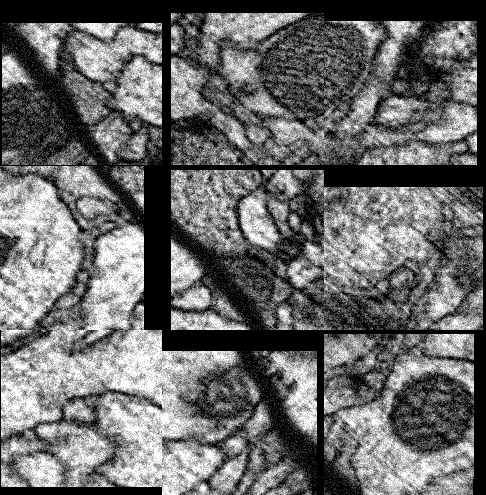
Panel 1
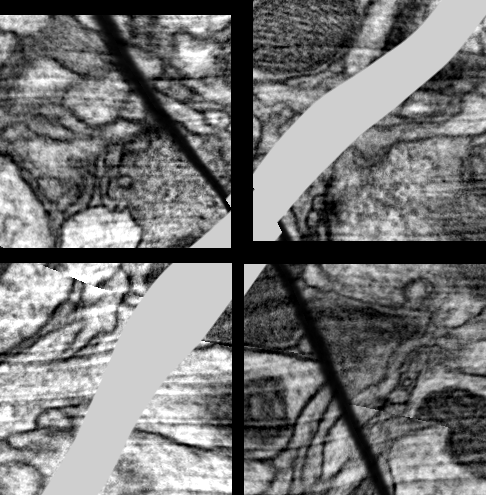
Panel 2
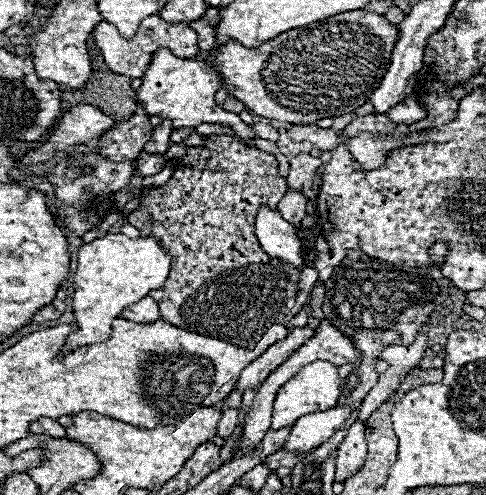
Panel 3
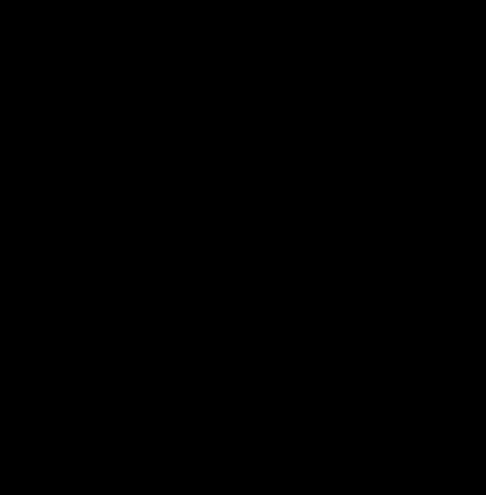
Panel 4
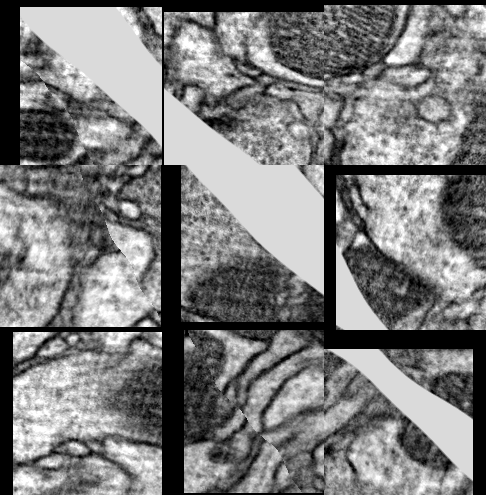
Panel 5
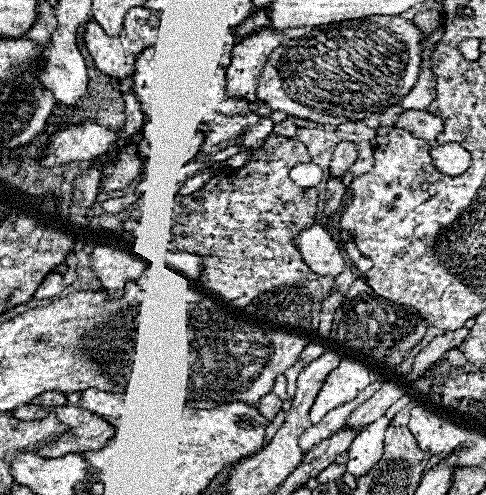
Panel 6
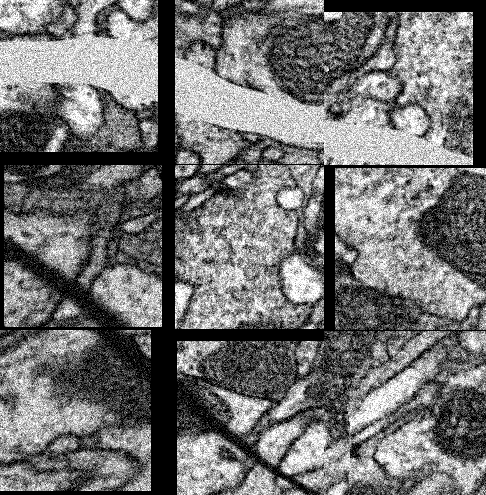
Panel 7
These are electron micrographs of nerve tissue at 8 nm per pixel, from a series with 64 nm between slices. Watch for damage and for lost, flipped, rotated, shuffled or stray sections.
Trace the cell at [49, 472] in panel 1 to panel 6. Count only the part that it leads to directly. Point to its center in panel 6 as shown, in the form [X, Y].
[56, 477]

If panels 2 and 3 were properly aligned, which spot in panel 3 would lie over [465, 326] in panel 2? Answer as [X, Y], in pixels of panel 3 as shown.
[485, 288]

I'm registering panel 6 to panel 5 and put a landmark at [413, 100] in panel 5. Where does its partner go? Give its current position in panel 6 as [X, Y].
[432, 150]

